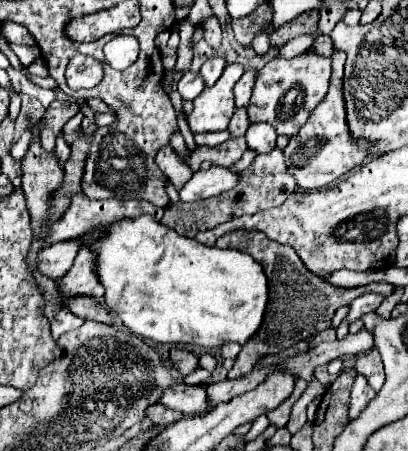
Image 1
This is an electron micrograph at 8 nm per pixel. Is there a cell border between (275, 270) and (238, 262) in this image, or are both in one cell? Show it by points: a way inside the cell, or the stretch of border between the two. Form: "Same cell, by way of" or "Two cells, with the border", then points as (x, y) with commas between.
Two cells, with the border (215, 245), (223, 249), (233, 248), (248, 253), (262, 265), (264, 274), (269, 282), (269, 301), (264, 314), (264, 320), (258, 332), (245, 345)

